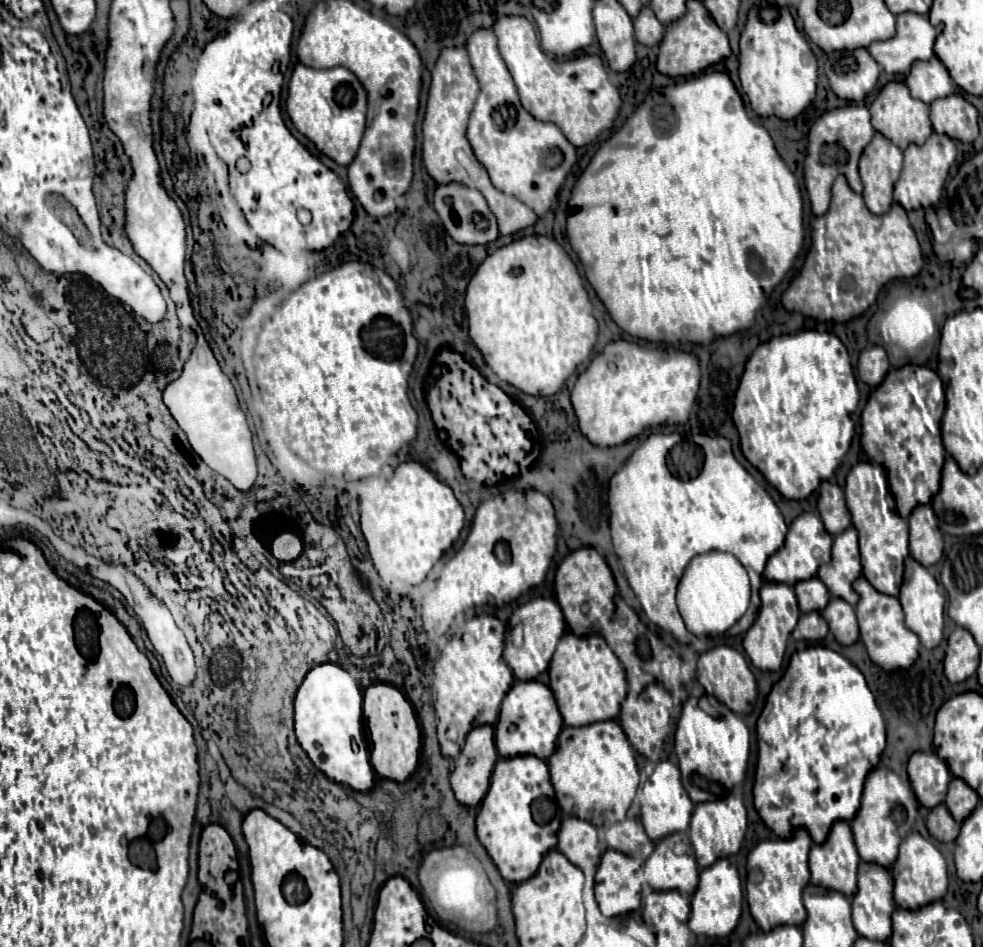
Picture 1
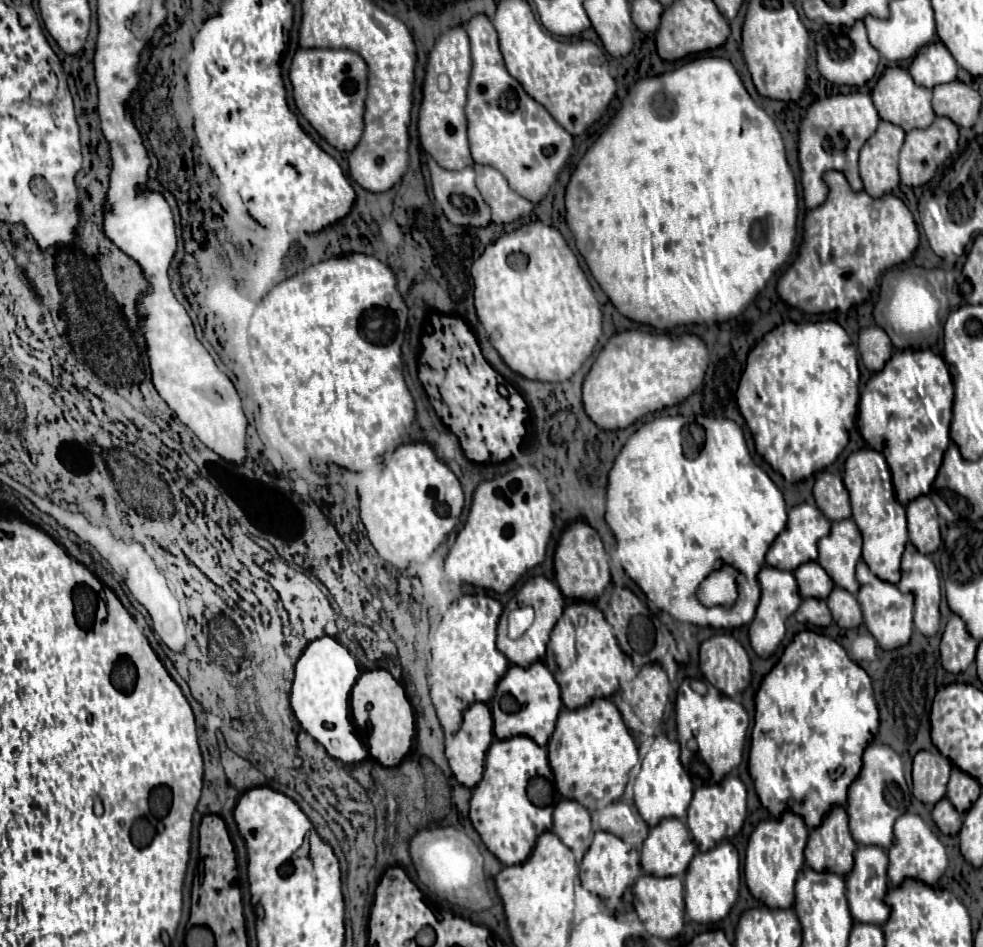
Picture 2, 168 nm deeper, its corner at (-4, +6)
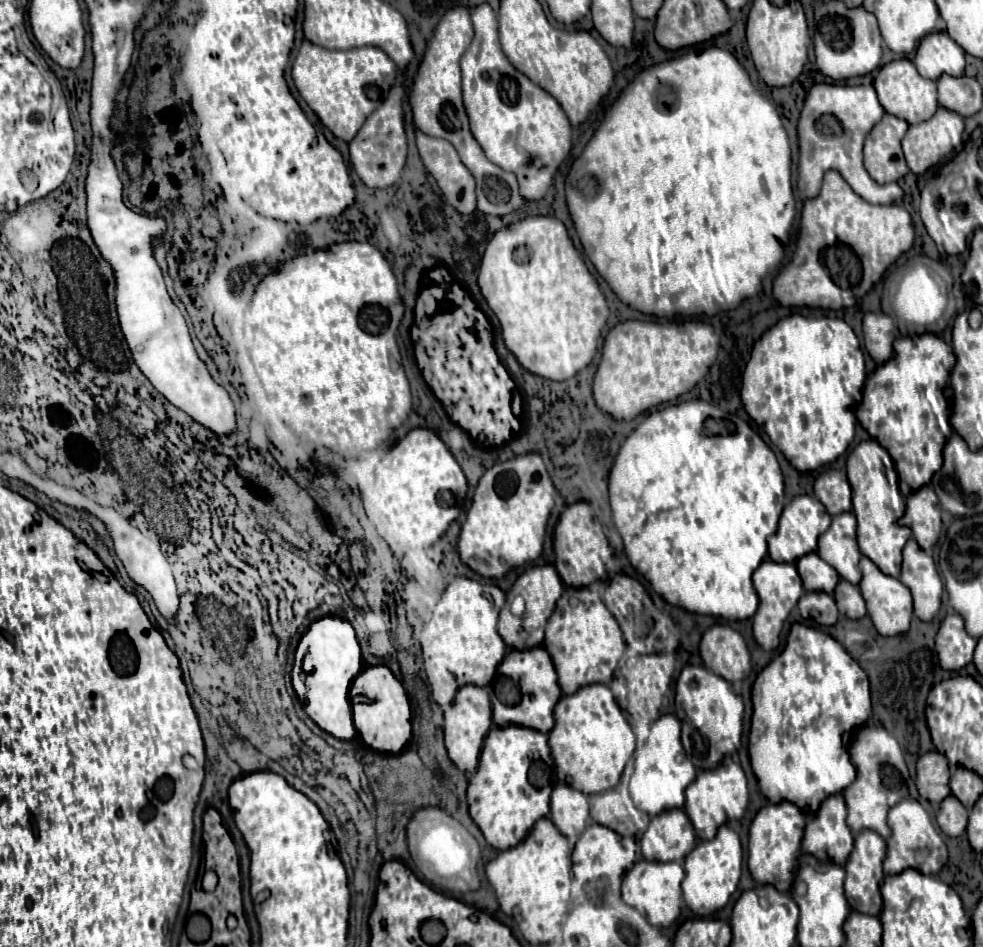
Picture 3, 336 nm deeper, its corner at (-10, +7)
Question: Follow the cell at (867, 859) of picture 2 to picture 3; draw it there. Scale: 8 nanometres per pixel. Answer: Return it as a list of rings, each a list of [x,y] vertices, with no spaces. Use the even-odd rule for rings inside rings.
[[[864,830],[860,834],[856,834],[854,838],[854,850],[848,858],[848,862],[844,864],[846,870],[846,880],[844,880],[844,890],[846,890],[846,898],[852,910],[868,914],[868,916],[880,916],[882,912],[882,894],[880,894],[880,886],[884,882],[884,858],[886,858],[886,840],[880,838],[880,834],[876,834],[874,830]]]

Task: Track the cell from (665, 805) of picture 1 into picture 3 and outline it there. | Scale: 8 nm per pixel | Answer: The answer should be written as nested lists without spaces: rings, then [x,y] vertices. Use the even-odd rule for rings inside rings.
[[[672,714],[658,718],[652,724],[652,730],[644,748],[636,754],[636,760],[634,760],[634,774],[630,778],[630,796],[634,806],[650,816],[662,814],[672,808],[682,808],[684,790],[694,782],[694,778],[696,778],[696,770],[688,754],[684,754],[684,748],[680,742],[678,718]]]

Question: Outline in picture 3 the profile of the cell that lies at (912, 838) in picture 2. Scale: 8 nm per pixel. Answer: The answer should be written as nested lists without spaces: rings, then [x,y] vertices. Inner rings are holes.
[[[904,800],[896,804],[888,814],[888,824],[892,828],[892,838],[888,838],[888,852],[884,860],[886,874],[900,874],[908,868],[920,870],[922,874],[938,874],[948,862],[948,848],[940,834],[934,830],[928,812],[916,800]]]

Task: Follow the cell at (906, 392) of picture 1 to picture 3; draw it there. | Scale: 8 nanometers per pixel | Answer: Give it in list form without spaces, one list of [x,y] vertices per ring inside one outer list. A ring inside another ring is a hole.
[[[922,334],[914,338],[898,338],[894,342],[894,356],[876,368],[864,386],[864,398],[856,408],[856,418],[866,426],[868,434],[876,438],[892,456],[898,470],[898,486],[904,496],[930,484],[936,470],[942,466],[942,448],[952,434],[950,426],[950,400],[946,396],[950,372],[954,368],[952,348],[934,334]]]

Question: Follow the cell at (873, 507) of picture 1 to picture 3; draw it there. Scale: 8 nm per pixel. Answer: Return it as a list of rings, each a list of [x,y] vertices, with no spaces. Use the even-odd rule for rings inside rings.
[[[876,440],[860,442],[846,462],[848,482],[852,488],[852,508],[858,520],[858,546],[884,574],[898,578],[902,566],[902,548],[910,538],[910,530],[898,520],[906,509],[905,497],[898,486],[898,475],[888,452]]]

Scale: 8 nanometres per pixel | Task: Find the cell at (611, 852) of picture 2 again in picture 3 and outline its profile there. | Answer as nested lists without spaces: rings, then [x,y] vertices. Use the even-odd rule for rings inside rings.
[[[592,824],[588,826],[588,830],[584,830],[584,834],[580,836],[580,842],[574,846],[574,854],[572,854],[574,878],[578,882],[588,882],[594,878],[604,878],[604,876],[622,878],[634,866],[638,858],[637,852],[638,844],[635,839],[622,837],[606,826]]]

